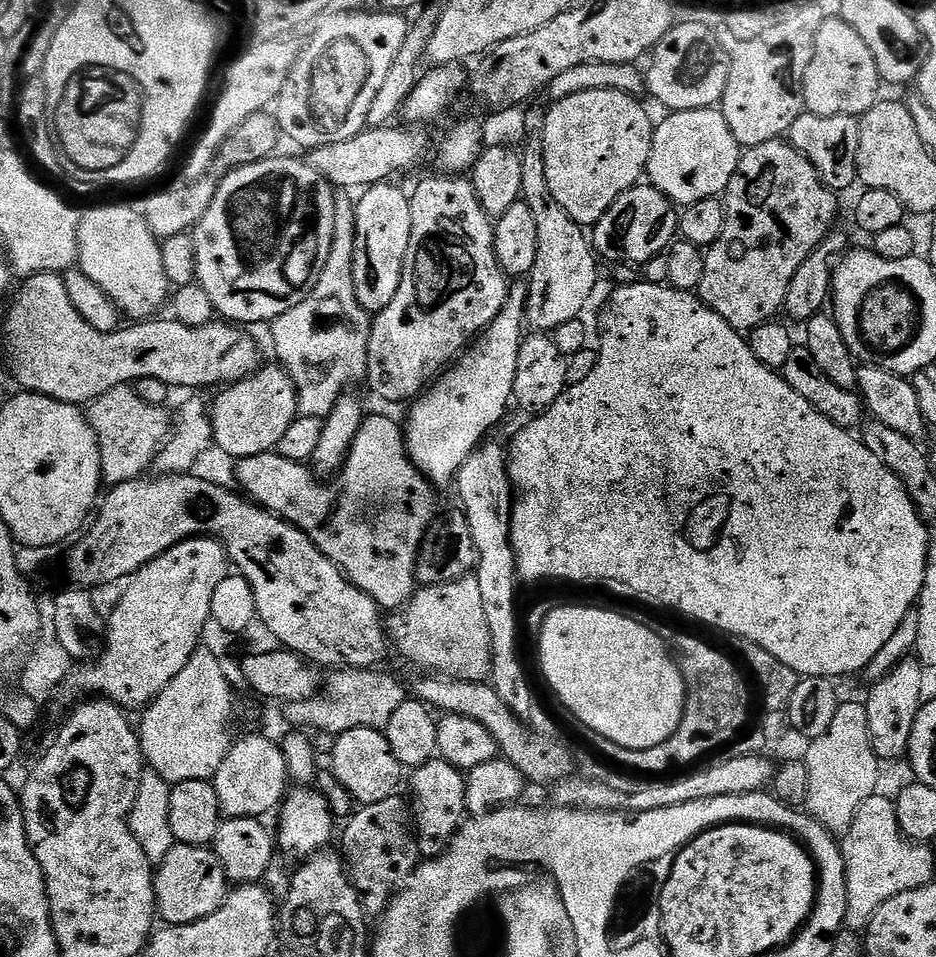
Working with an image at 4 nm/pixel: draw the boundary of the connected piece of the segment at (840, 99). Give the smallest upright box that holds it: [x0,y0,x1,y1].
[804,14,882,117]

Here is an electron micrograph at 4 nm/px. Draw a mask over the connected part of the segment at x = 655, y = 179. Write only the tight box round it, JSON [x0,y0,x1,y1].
[646,107,741,206]

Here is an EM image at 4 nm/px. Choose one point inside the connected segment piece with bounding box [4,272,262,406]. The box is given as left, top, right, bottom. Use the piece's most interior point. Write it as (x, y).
(52, 350)

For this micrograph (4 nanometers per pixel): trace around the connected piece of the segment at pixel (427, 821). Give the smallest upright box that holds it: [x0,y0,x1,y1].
[410,758,467,858]

